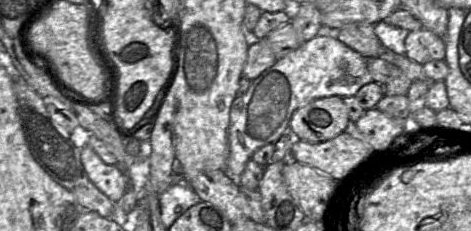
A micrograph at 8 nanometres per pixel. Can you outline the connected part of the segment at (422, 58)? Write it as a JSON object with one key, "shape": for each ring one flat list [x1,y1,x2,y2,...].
{"shape":[[426,28,408,33,405,50,406,57,421,65,434,60,444,60,446,55,444,38]]}

